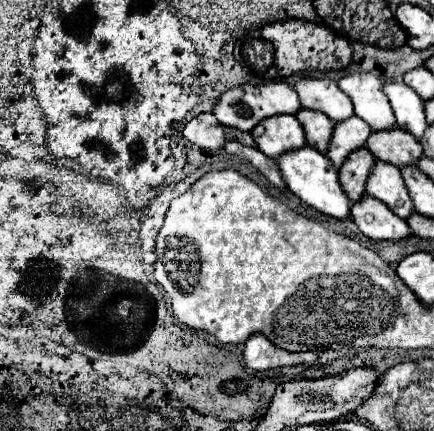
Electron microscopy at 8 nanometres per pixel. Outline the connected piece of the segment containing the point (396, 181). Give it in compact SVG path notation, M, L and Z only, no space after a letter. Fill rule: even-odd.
M377 160L367 180L367 194L387 204L403 220L407 220L413 214L413 204L403 184L401 170L397 166Z

